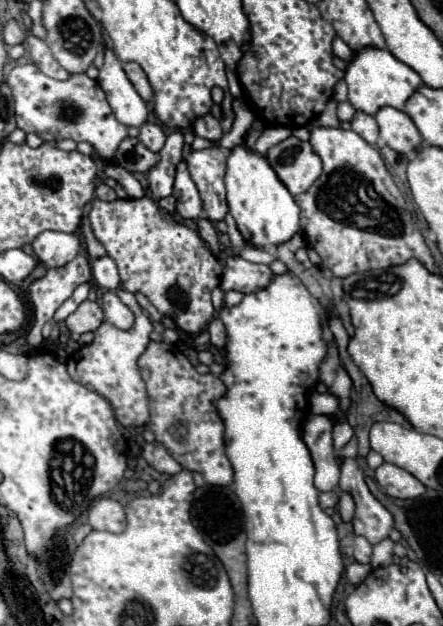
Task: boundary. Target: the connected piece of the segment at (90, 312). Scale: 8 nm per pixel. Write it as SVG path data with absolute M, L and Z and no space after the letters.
M85 300L81 302L81 306L65 320L67 328L73 332L73 334L85 334L85 332L95 332L101 324L103 324L105 316L103 316L103 310L97 302L91 302L91 300Z

